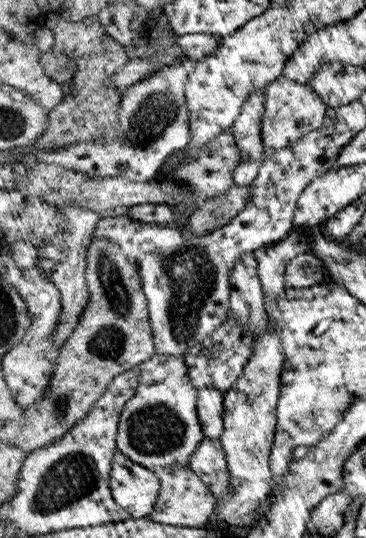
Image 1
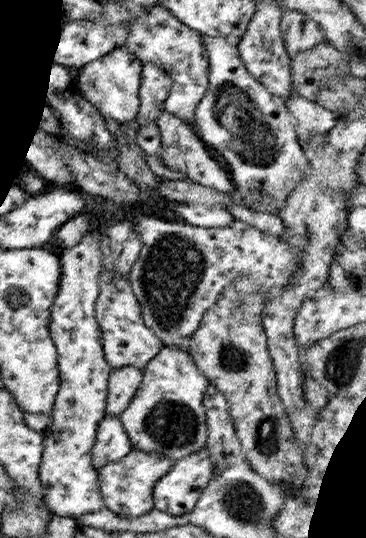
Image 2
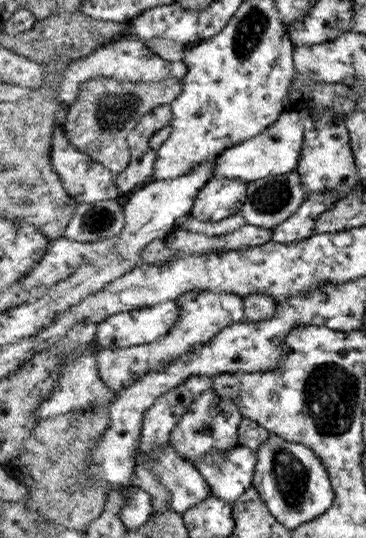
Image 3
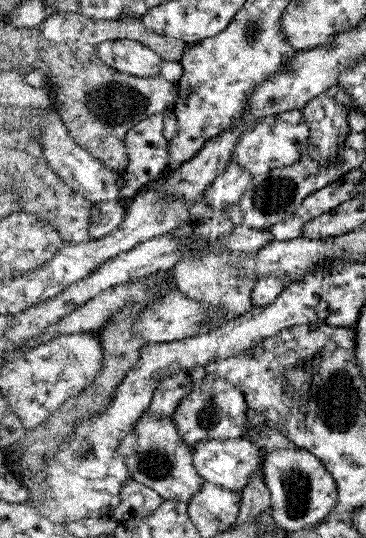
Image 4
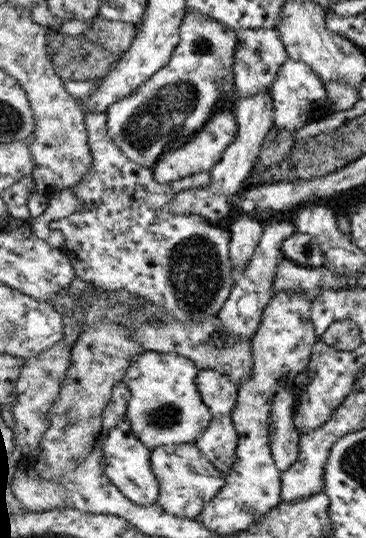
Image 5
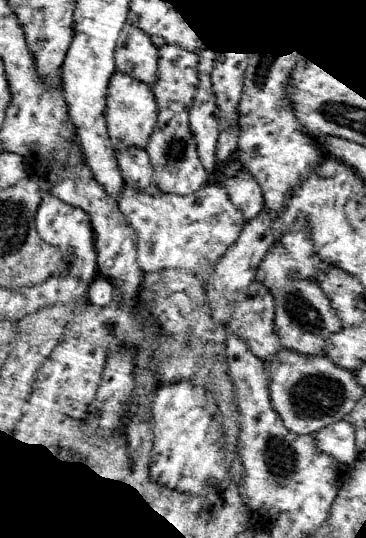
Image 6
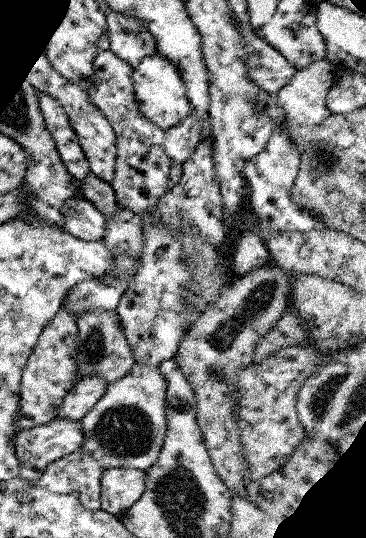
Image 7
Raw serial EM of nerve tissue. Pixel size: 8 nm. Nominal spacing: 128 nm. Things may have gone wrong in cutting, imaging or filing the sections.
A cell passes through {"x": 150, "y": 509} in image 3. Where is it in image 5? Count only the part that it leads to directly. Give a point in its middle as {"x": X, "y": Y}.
{"x": 130, "y": 465}

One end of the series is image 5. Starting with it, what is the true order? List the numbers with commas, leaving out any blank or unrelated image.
5, 2, 1, 7, 6, 4, 3

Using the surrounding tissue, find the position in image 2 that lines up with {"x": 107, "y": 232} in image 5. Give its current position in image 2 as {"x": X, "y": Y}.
{"x": 265, "y": 251}

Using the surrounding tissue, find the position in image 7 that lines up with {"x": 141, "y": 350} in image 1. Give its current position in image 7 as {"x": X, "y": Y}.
{"x": 180, "y": 360}

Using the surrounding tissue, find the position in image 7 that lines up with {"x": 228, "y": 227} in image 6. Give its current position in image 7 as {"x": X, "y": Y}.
{"x": 123, "y": 251}

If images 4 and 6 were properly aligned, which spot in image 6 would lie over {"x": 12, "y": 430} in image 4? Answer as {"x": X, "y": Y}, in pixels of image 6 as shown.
{"x": 218, "y": 501}

